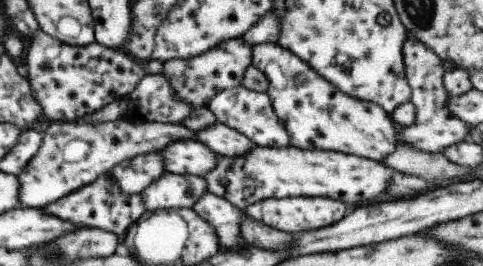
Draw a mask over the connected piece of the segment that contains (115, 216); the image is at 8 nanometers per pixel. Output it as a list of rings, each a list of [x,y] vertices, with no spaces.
[[[111,172],[102,173],[98,178],[64,196],[56,202],[43,206],[44,210],[62,220],[78,223],[83,227],[99,228],[117,235],[132,231],[141,216],[146,216],[146,207],[142,203],[142,196],[138,194],[123,194],[119,184]]]

